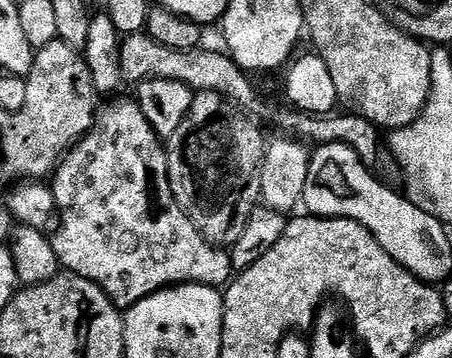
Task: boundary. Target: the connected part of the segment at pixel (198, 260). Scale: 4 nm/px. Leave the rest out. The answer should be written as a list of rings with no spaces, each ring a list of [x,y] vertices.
[[[121,99],[118,103],[113,103],[110,107],[103,106],[96,112],[93,125],[84,138],[80,138],[75,146],[57,163],[55,170],[51,175],[51,186],[53,188],[53,196],[57,202],[57,215],[59,223],[61,219],[61,228],[57,232],[52,232],[51,242],[55,253],[57,254],[57,262],[66,272],[83,277],[92,283],[98,283],[105,291],[106,295],[117,304],[118,308],[128,309],[134,307],[138,301],[145,299],[149,295],[153,295],[156,291],[166,287],[180,285],[182,283],[201,283],[204,287],[224,288],[226,284],[234,278],[235,268],[230,252],[225,249],[218,249],[203,238],[193,227],[193,222],[184,213],[181,207],[175,201],[175,197],[171,193],[171,185],[169,184],[169,170],[167,169],[167,157],[165,156],[165,147],[156,131],[147,121],[147,117],[143,117],[141,106],[135,101],[129,103],[125,99]]]

